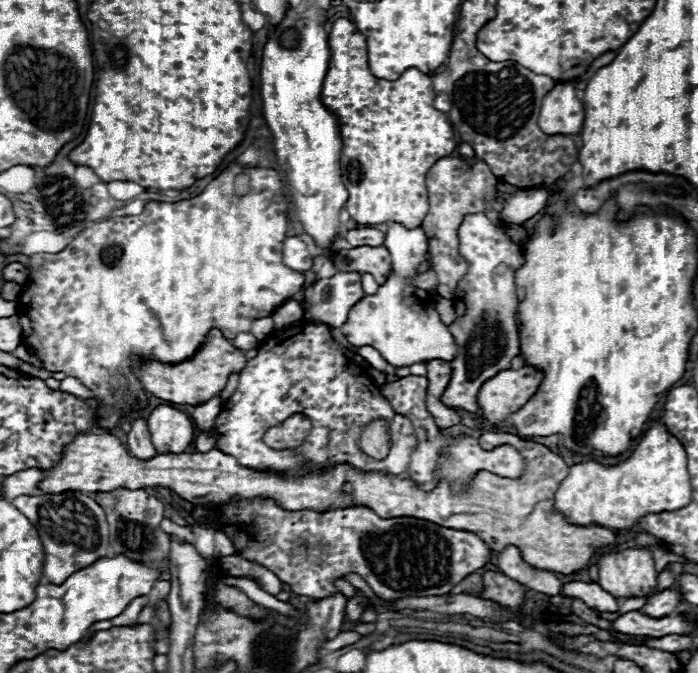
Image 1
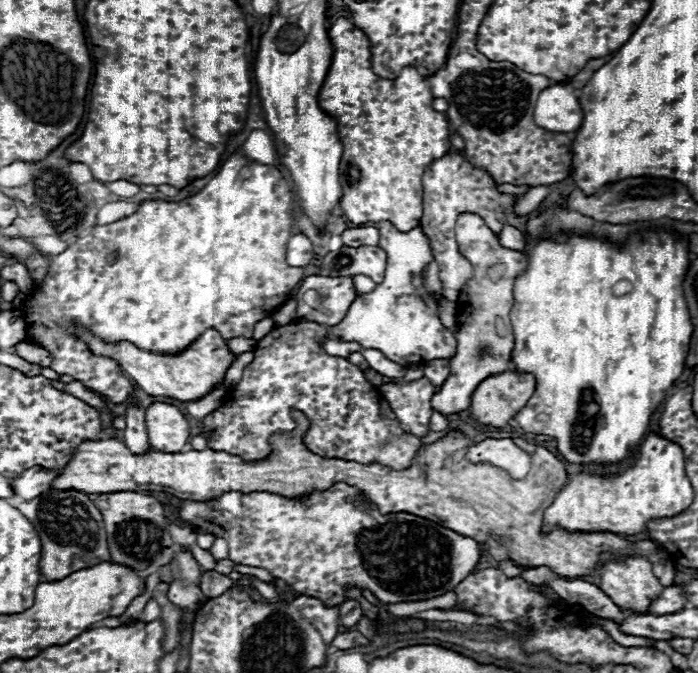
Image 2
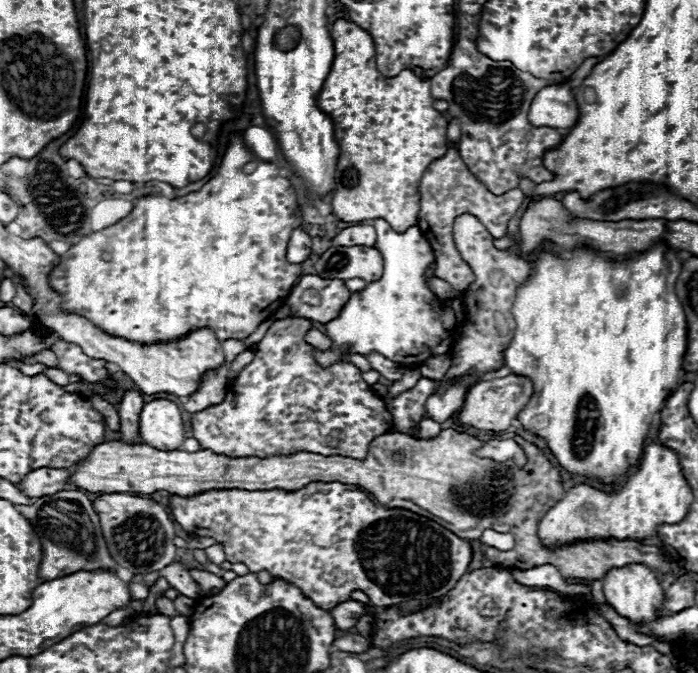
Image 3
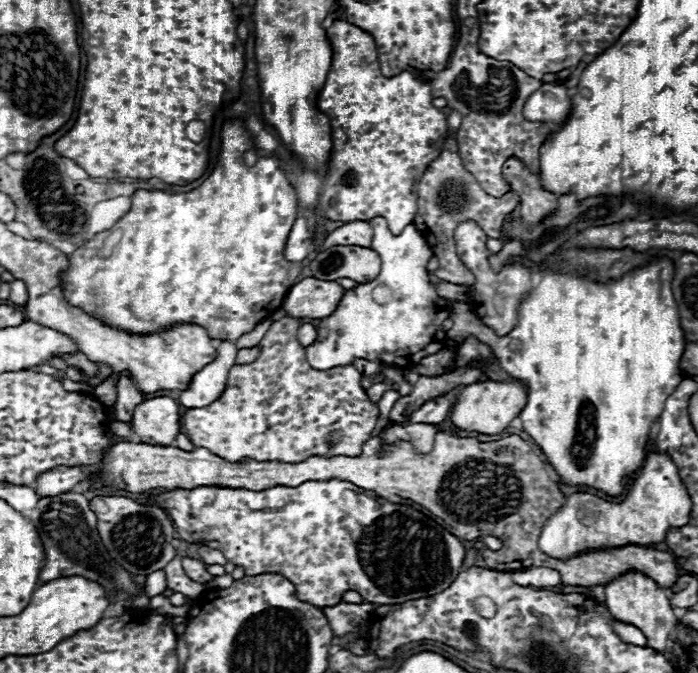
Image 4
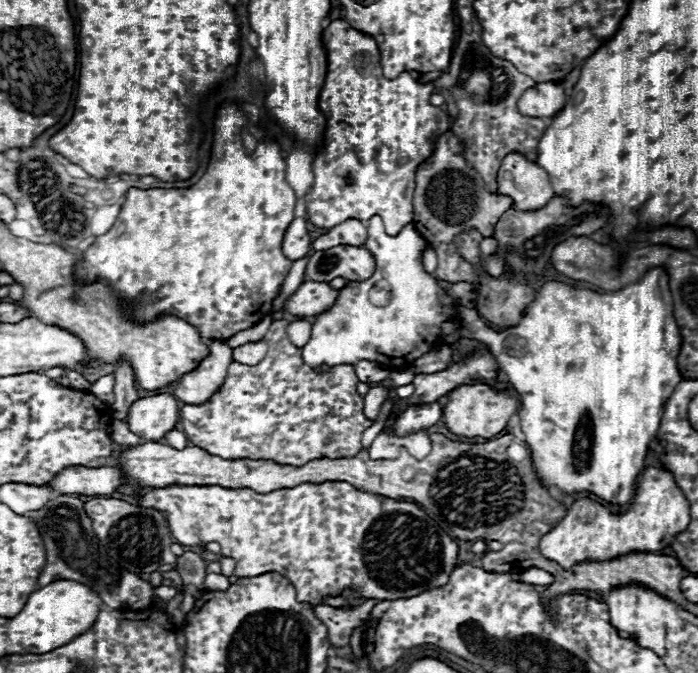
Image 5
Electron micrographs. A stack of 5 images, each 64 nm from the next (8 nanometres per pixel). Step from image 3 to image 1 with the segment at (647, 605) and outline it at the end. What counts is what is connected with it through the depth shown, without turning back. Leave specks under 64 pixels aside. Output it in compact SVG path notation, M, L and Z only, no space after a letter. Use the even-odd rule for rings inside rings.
M624 550L620 554L606 554L598 560L602 590L616 600L652 596L658 586L658 572L648 550Z

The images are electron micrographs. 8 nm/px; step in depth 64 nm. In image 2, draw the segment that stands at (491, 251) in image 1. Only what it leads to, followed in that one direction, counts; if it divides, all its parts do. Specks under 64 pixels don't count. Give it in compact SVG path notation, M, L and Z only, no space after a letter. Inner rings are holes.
M460 214L456 220L456 244L460 254L472 264L474 278L466 282L458 296L458 322L452 328L456 336L456 356L450 360L448 380L432 396L430 406L444 416L470 408L474 388L488 376L508 370L510 354L514 348L514 332L510 324L510 310L514 304L512 288L516 276L524 274L528 260L518 250L508 250L498 244L498 236L476 214Z

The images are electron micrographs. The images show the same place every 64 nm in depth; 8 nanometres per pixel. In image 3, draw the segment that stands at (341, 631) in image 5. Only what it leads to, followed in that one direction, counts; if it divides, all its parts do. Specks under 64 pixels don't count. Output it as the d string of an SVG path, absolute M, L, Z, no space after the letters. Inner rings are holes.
M342 602L338 604L336 608L330 610L330 616L334 620L334 626L338 630L350 630L354 626L350 626L350 618L358 618L358 616L364 616L368 614L368 608L364 604L358 604L358 602Z

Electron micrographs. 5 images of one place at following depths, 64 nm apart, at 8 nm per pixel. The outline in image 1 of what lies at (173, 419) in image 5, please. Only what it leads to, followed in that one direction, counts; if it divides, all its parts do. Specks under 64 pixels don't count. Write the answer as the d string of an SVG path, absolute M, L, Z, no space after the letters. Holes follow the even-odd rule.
M164 404L150 412L148 432L160 454L182 454L194 440L194 426L190 418L184 412Z

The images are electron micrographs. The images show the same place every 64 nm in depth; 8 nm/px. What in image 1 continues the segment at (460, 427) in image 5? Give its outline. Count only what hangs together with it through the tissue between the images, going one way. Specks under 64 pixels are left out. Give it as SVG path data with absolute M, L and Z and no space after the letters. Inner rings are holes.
M524 366L520 370L504 370L504 372L498 372L492 380L486 380L478 392L478 408L482 412L482 416L488 420L488 422L502 422L506 420L512 412L520 410L538 390L542 382L542 374L530 366Z

